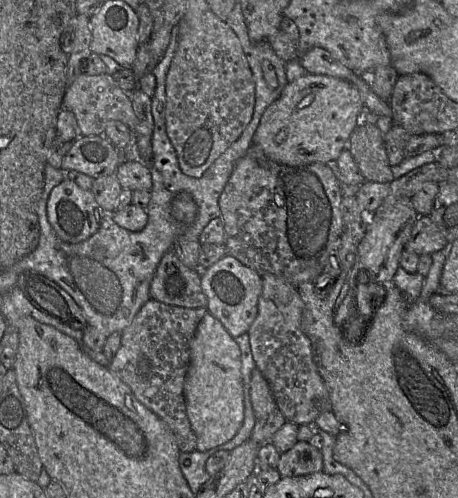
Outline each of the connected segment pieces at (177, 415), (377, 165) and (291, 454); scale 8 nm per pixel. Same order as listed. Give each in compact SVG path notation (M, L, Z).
M154 299L148 300L132 323L122 331L120 348L109 365L109 370L130 387L137 400L167 424L180 452L183 453L197 450L197 437L186 412L184 383L190 365L191 342L199 323L207 312L206 308L185 308Z
M361 121L350 136L347 147L366 180L379 183L394 180L384 134L375 121Z
M298 441L290 450L280 455L277 470L282 477L298 477L322 472L323 454L308 442Z

